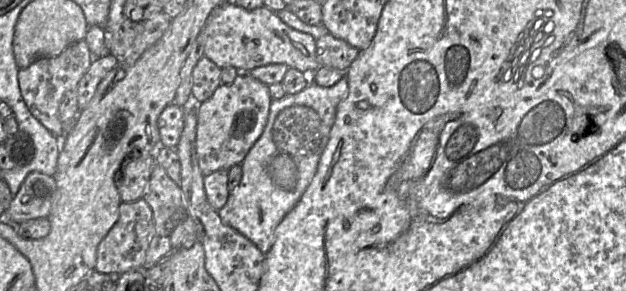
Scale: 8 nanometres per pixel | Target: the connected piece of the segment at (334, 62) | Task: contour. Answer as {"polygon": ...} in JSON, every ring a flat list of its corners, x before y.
{"polygon":[[330,33,316,40,316,58,319,66,346,71,358,55,357,48]]}

